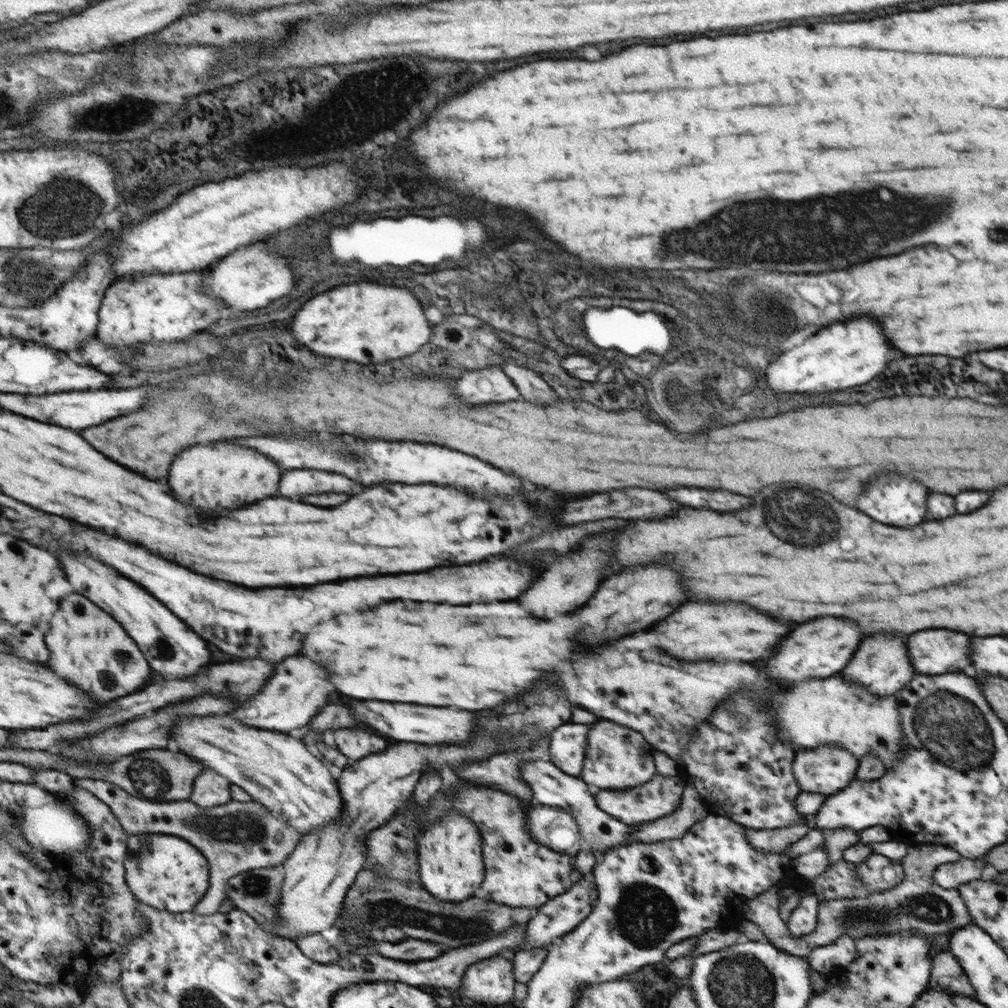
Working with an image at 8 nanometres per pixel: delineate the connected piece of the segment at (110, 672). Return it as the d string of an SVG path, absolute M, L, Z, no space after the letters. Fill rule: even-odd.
M71 593L61 602L61 608L57 611L53 620L51 632L47 636L49 650L53 652L53 660L49 660L49 668L53 668L59 676L71 680L85 692L93 694L99 700L115 700L123 698L127 694L137 692L145 682L151 680L152 665L149 664L145 653L140 649L140 644L129 635L125 627L116 620L116 617L98 607L95 602L79 593Z

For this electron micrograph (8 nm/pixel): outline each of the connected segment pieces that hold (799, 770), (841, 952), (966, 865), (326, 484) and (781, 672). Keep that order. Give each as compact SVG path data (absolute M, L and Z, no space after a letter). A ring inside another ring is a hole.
M815 748L797 752L792 770L800 792L815 792L827 798L854 779L855 766L855 758L839 748Z
M843 934L827 946L813 948L806 959L811 970L822 975L829 975L845 969L855 957L854 940Z
M960 857L953 862L938 864L931 871L931 878L933 884L949 890L955 889L960 884L966 883L970 878L976 878L986 871L985 862Z
M289 470L281 480L281 496L309 496L321 492L349 492L355 486L347 476L321 470Z
M831 616L809 620L799 624L787 640L781 640L781 648L777 648L777 654L763 660L763 666L781 684L803 678L825 678L839 672L847 664L847 660L851 660L861 638L863 634L857 630L853 620Z

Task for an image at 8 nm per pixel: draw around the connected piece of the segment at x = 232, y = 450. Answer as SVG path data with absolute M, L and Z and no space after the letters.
M211 442L209 446L193 446L181 452L173 464L169 480L177 492L177 498L189 506L235 510L239 506L277 494L281 476L281 464L273 462L255 448L245 448L231 442Z

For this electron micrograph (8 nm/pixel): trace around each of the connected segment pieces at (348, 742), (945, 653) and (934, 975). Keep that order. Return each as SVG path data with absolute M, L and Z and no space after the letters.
M341 728L341 730L333 731L337 748L353 762L387 748L387 742L383 738L377 738L377 736L373 736L365 730L359 730L359 728L349 728L349 730Z
M921 630L907 640L909 658L919 674L971 672L971 636L953 630Z
M949 951L939 952L932 958L928 987L969 998L975 997L976 994L955 957Z

